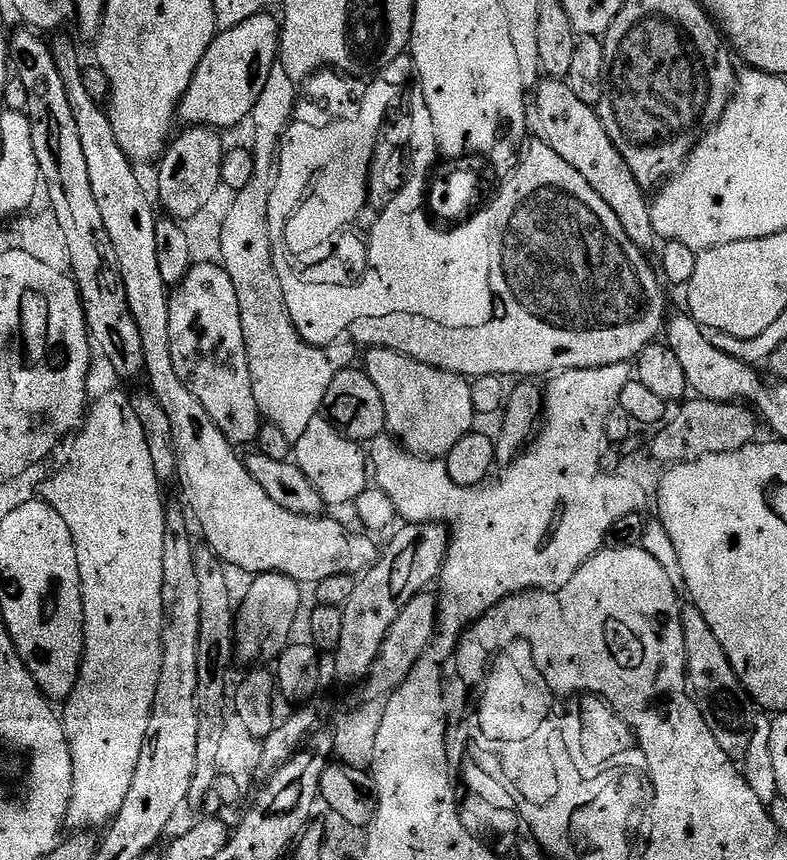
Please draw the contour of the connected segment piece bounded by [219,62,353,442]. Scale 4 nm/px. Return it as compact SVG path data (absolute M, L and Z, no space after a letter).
M277 62L270 70L270 78L266 78L266 86L262 86L262 94L254 106L250 117L252 124L252 156L244 148L225 151L220 178L223 187L233 188L240 192L234 196L230 206L230 214L220 230L220 259L224 272L230 274L230 282L234 282L234 294L238 294L238 310L242 314L242 334L246 342L246 354L250 362L250 378L254 390L254 402L258 402L261 417L267 423L278 426L282 434L295 442L305 433L310 420L321 415L326 398L326 390L330 390L330 382L344 368L353 363L351 343L335 342L328 347L316 347L307 344L292 325L288 309L284 306L282 286L272 261L272 243L270 242L270 226L268 225L268 203L272 193L272 181L277 165L277 153L280 141L287 131L296 111L296 100L293 97L295 81L282 70Z

